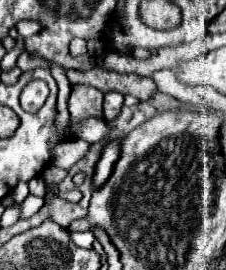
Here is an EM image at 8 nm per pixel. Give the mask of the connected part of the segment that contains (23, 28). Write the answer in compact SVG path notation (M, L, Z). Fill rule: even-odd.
M24 20L24 22L18 22L18 32L20 36L28 38L28 36L34 36L34 34L40 34L44 30L44 26L40 22L34 22L34 20Z

